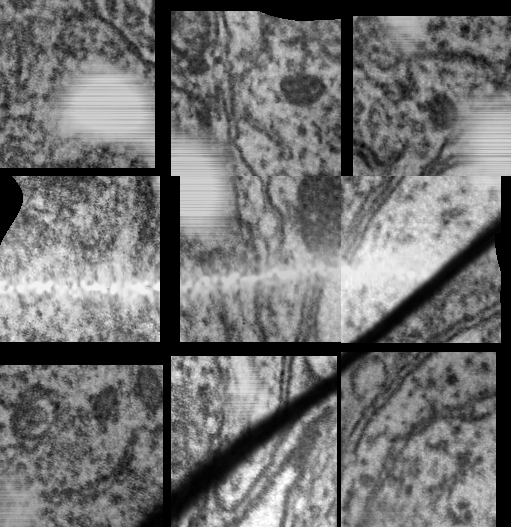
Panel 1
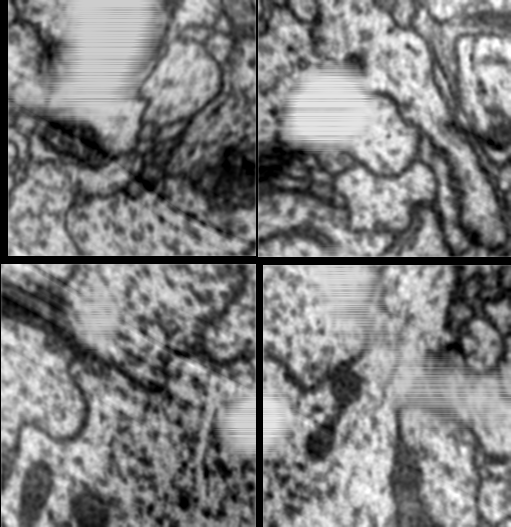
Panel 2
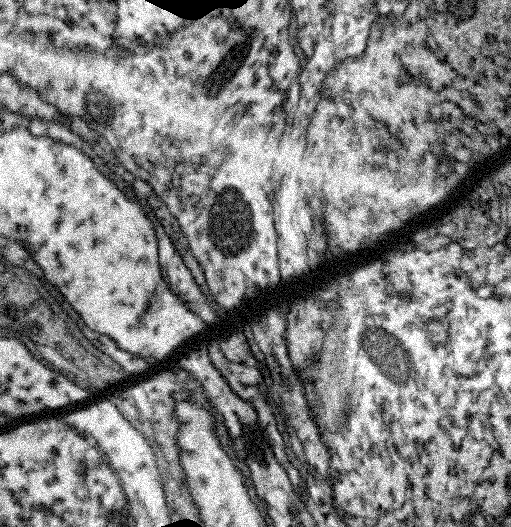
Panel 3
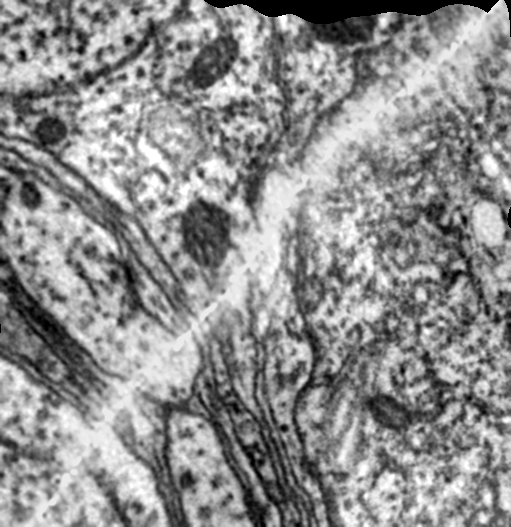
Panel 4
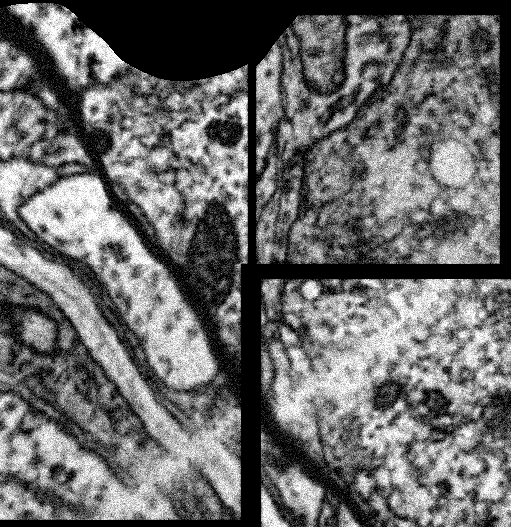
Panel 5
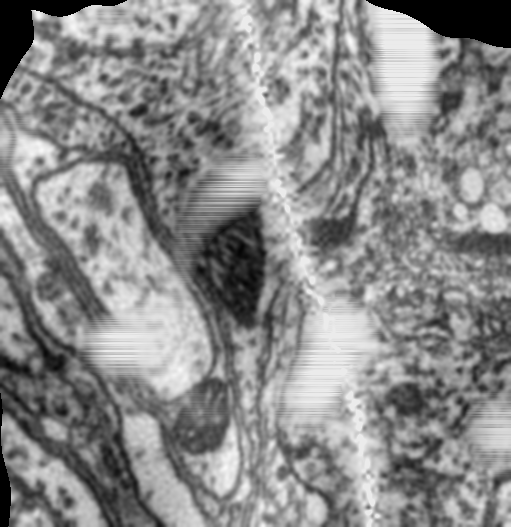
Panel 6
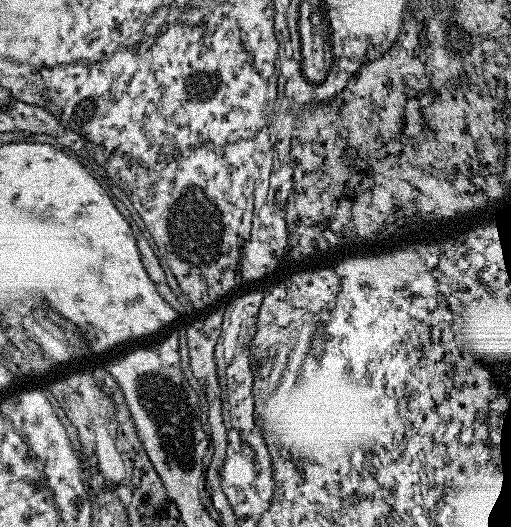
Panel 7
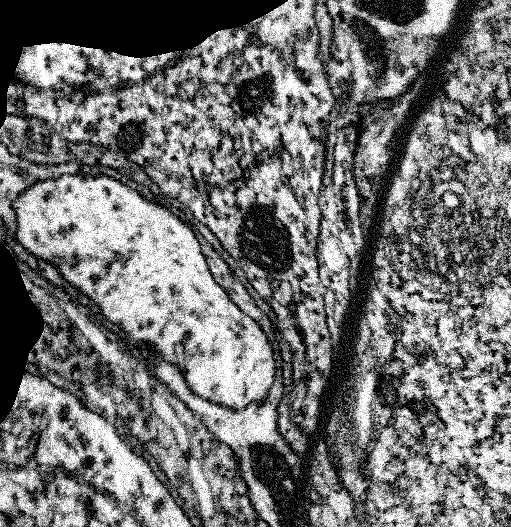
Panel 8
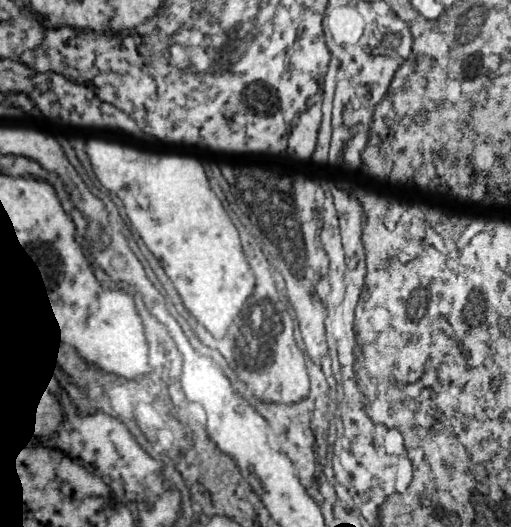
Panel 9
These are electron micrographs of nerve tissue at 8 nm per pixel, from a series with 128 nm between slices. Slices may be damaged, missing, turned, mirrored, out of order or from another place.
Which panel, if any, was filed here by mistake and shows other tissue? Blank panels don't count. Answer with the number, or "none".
2

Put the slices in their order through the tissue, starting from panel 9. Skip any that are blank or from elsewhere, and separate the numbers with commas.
9, 6, 5, 1, 7, 8, 3, 4

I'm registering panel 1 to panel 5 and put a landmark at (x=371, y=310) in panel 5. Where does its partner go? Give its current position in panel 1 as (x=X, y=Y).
(x=187, y=249)

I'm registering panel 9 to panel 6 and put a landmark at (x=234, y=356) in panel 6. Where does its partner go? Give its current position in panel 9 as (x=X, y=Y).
(x=284, y=281)

